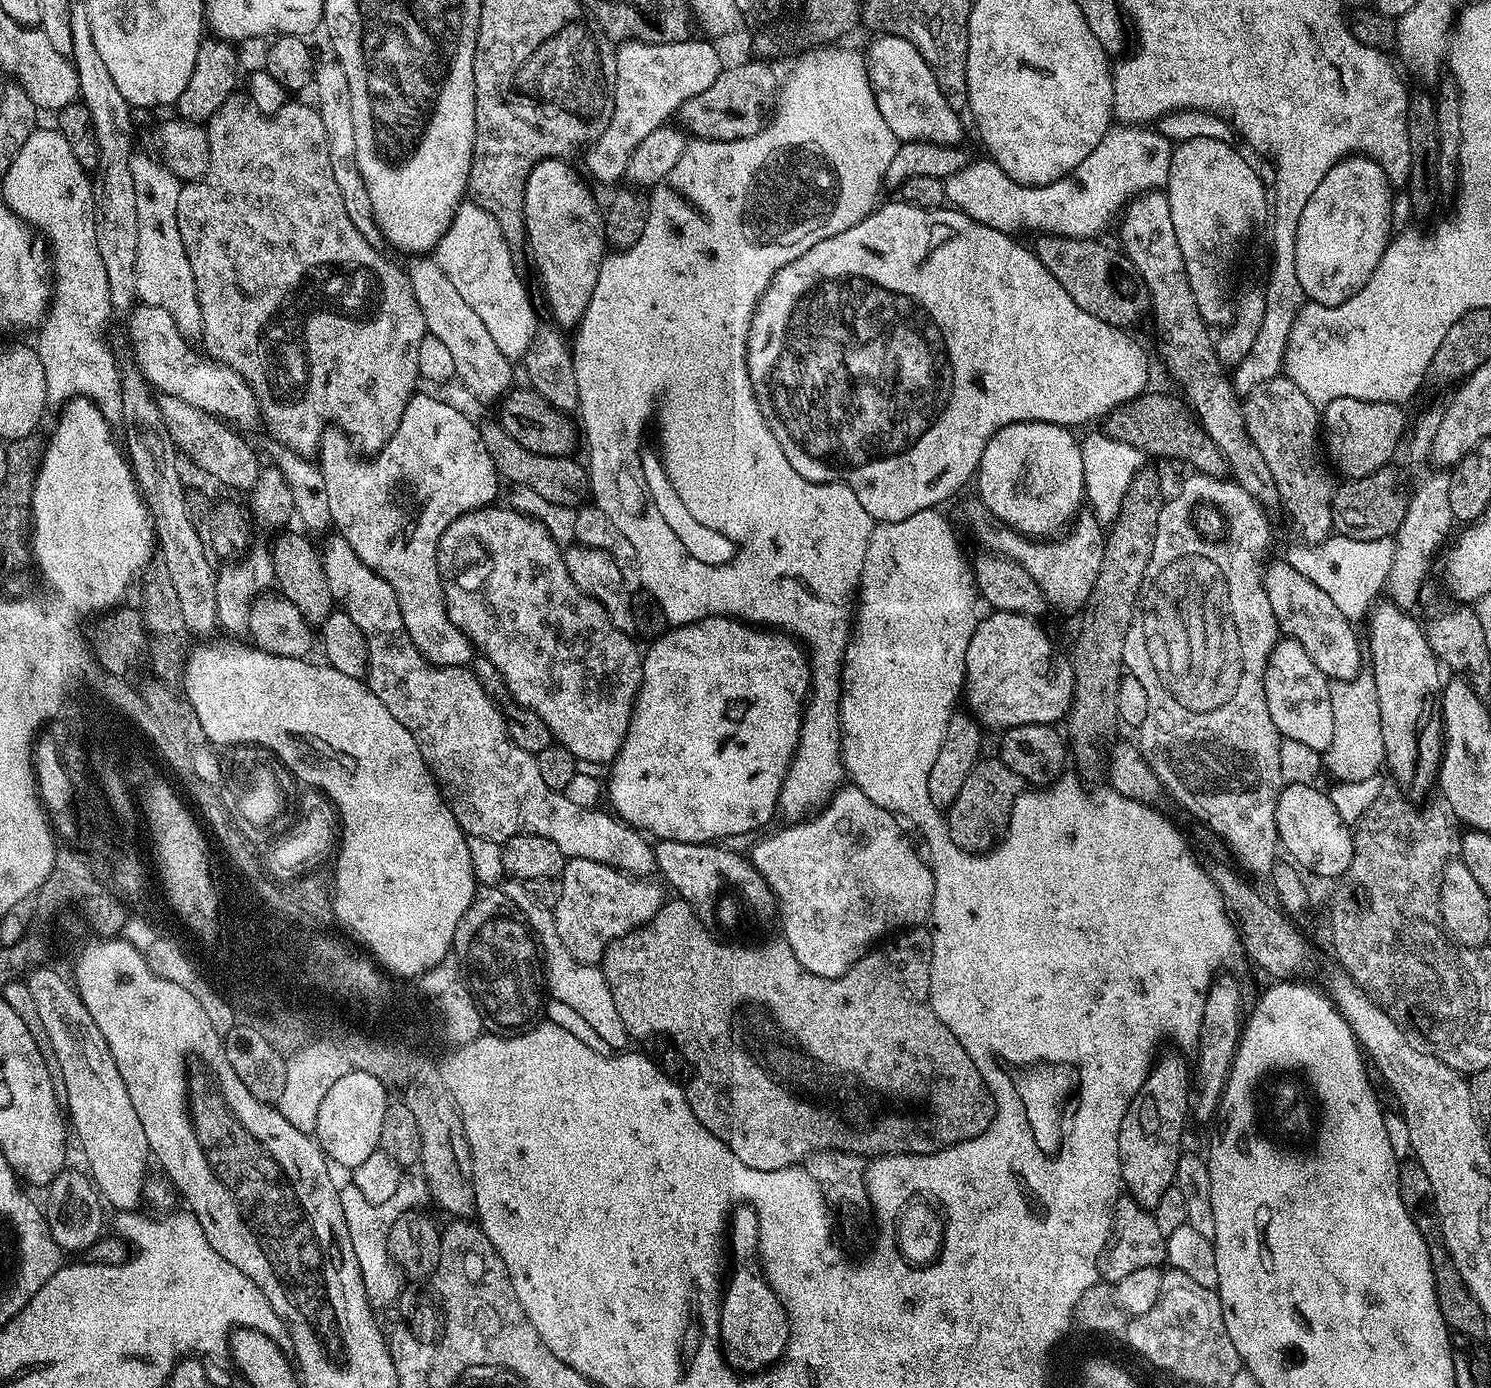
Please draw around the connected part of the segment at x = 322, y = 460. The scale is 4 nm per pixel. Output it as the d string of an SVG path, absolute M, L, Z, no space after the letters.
M414 394L410 398L410 402L406 402L406 410L402 410L402 422L398 422L398 430L394 430L394 438L390 438L390 442L386 442L383 450L375 453L371 458L361 458L357 455L354 451L353 441L347 432L340 431L336 426L325 428L318 449L318 467L326 482L326 498L330 503L332 528L339 536L346 538L346 542L350 542L350 550L354 550L354 554L358 554L358 558L362 558L362 562L366 562L366 566L370 566L370 570L374 570L374 574L378 574L382 578L386 578L386 582L390 582L394 594L398 594L398 606L402 610L402 622L406 626L406 634L410 634L410 642L414 642L414 646L418 646L420 653L436 668L468 666L474 659L474 649L472 643L466 638L466 634L462 634L462 630L458 630L458 626L454 626L454 622L450 622L450 614L444 605L444 583L440 580L440 567L438 566L438 542L442 538L446 526L450 526L450 522L454 522L459 516L467 512L479 512L497 503L496 495L500 492L502 477L494 466L494 458L490 458L490 450L486 450L486 442L482 442L477 421L472 421L466 413L459 412L454 405L447 404L446 401L439 400L436 396L420 395Z

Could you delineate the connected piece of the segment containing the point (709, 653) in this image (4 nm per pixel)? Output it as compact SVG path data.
M708 616L693 624L681 624L669 627L664 635L647 645L642 659L642 678L640 693L636 696L636 705L632 707L630 726L626 730L626 738L620 747L620 753L610 765L612 773L606 780L606 800L612 803L611 811L629 828L636 829L649 837L656 836L657 841L673 840L674 842L690 842L706 844L724 842L727 836L740 836L743 832L759 833L763 824L768 824L778 812L780 791L788 773L788 767L796 756L796 748L800 744L800 727L804 721L804 710L812 691L812 666L810 656L802 647L799 639L787 632L753 626L735 616Z

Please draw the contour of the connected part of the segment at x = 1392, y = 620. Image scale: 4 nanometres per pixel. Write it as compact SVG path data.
M1382 602L1375 605L1374 611L1371 613L1368 624L1368 640L1366 636L1366 646L1370 648L1372 654L1372 665L1370 671L1372 673L1372 681L1378 690L1378 714L1382 718L1382 742L1384 743L1384 759L1386 761L1387 771L1392 771L1391 779L1404 789L1405 793L1412 798L1420 798L1416 796L1424 796L1428 791L1433 791L1434 785L1437 783L1440 774L1440 759L1444 753L1444 723L1442 722L1442 710L1440 709L1440 694L1444 691L1445 681L1440 680L1440 672L1442 673L1442 665L1434 654L1434 650L1430 650L1430 642L1426 638L1421 621L1412 617L1411 611L1405 610L1399 604L1391 602Z

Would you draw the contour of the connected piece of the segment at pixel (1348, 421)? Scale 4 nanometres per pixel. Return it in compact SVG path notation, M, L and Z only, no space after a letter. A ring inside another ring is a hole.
M1334 398L1334 402L1323 405L1322 408L1322 440L1326 445L1326 456L1334 465L1335 471L1341 472L1344 478L1357 480L1366 474L1374 474L1374 470L1385 467L1388 460L1396 452L1400 439L1405 439L1404 411L1399 404L1387 404L1386 402L1370 402L1362 398Z

